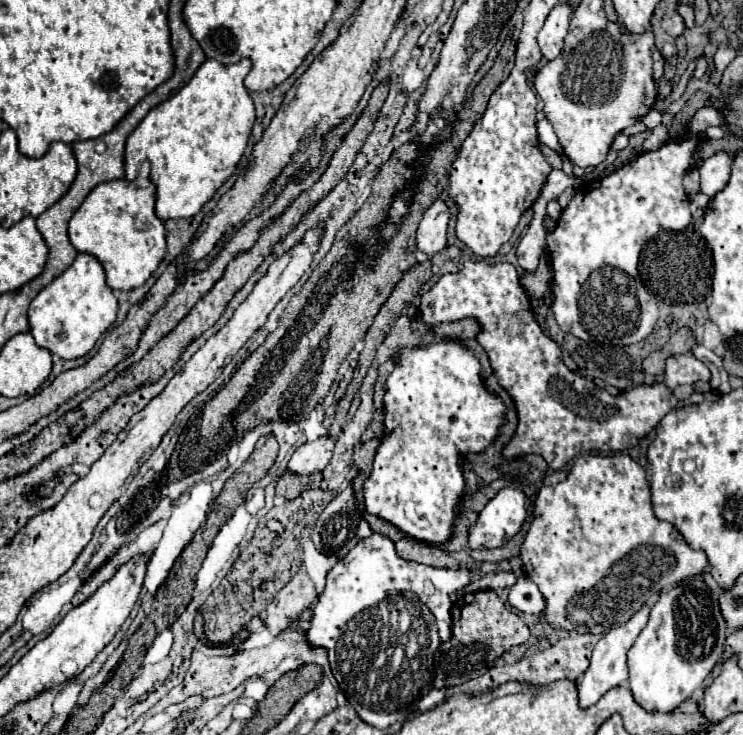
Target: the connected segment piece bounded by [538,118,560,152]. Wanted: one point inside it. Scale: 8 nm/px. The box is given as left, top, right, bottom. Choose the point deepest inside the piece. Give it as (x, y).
(545, 133)

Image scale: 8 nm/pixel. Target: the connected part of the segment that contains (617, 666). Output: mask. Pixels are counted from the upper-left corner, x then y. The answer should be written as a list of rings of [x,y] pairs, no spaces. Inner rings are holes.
[[[642,606],[624,626],[610,630],[610,632],[604,634],[604,636],[600,638],[600,642],[594,646],[590,666],[588,666],[588,670],[584,672],[584,678],[582,678],[580,690],[578,690],[578,698],[580,698],[580,706],[582,706],[582,708],[588,708],[588,706],[596,704],[608,690],[612,690],[612,688],[616,688],[616,686],[620,686],[622,682],[628,680],[626,652],[632,648],[632,644],[636,642],[638,634],[640,634],[642,628],[646,626],[648,614],[650,614],[650,608],[648,608],[648,606]]]

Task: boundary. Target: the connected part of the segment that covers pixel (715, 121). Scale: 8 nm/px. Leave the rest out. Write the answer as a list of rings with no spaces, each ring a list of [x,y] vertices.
[[[702,108],[702,110],[698,110],[694,114],[694,118],[690,122],[690,128],[694,132],[700,132],[700,130],[704,130],[708,126],[720,126],[722,122],[724,122],[724,118],[716,108]]]

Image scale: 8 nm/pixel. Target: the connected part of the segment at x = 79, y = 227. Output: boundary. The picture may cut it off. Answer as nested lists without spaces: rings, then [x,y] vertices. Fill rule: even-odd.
[[[145,161],[140,166],[138,177],[134,182],[126,182],[126,180],[112,180],[112,182],[104,182],[98,184],[88,196],[86,200],[80,204],[80,208],[74,212],[70,226],[68,226],[68,238],[70,244],[78,250],[78,252],[86,252],[90,256],[94,256],[106,272],[106,282],[112,290],[134,290],[138,286],[142,286],[158,268],[158,264],[162,262],[164,254],[166,254],[166,230],[164,230],[164,222],[154,214],[154,184],[150,184],[151,166]]]

